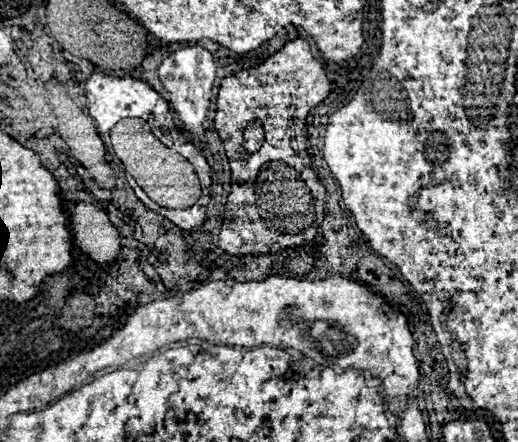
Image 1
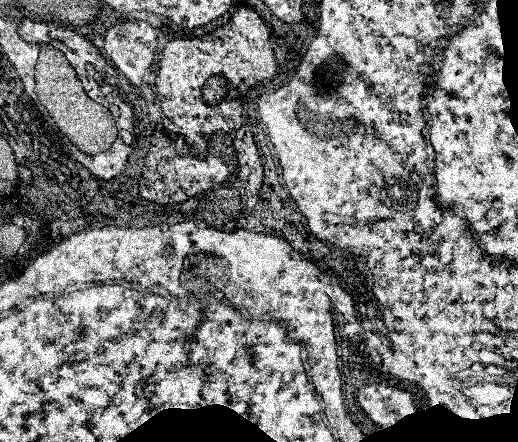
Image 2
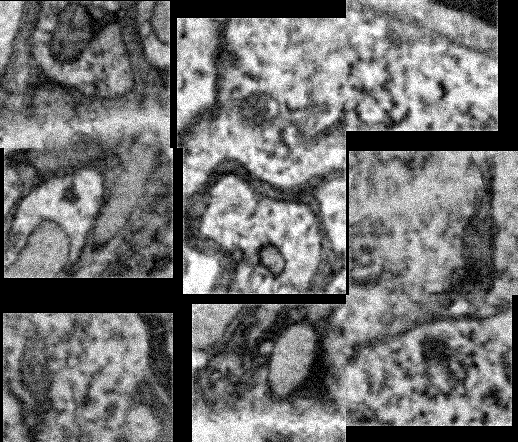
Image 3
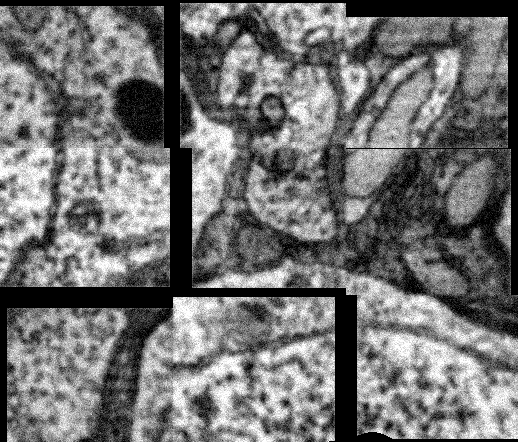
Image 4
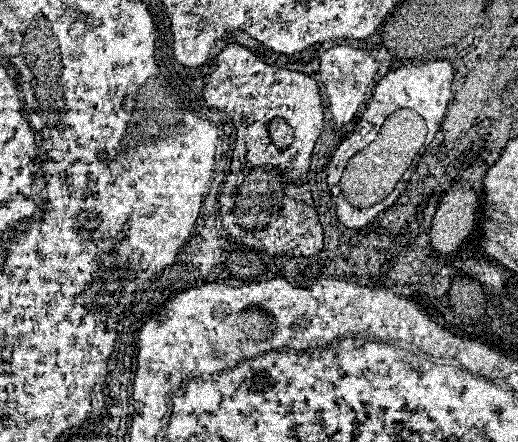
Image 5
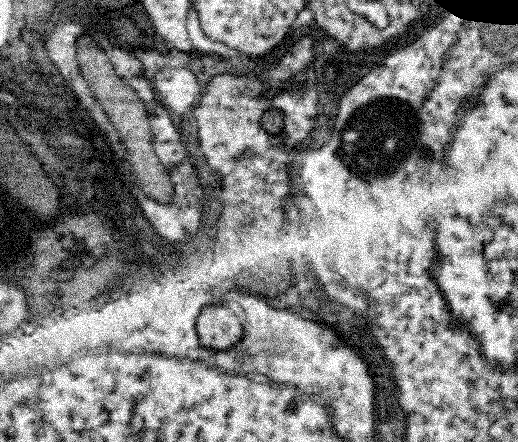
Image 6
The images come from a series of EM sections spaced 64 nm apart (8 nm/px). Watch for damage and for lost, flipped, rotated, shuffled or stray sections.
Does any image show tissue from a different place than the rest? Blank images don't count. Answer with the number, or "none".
none

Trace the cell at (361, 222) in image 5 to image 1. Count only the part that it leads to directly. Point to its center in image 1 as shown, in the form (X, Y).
(189, 219)

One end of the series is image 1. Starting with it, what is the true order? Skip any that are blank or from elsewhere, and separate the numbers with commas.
1, 5, 3, 2, 4, 6

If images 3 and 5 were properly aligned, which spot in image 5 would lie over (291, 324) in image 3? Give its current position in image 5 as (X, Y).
(459, 179)

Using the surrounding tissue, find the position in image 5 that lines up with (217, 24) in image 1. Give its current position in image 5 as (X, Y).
(311, 26)

